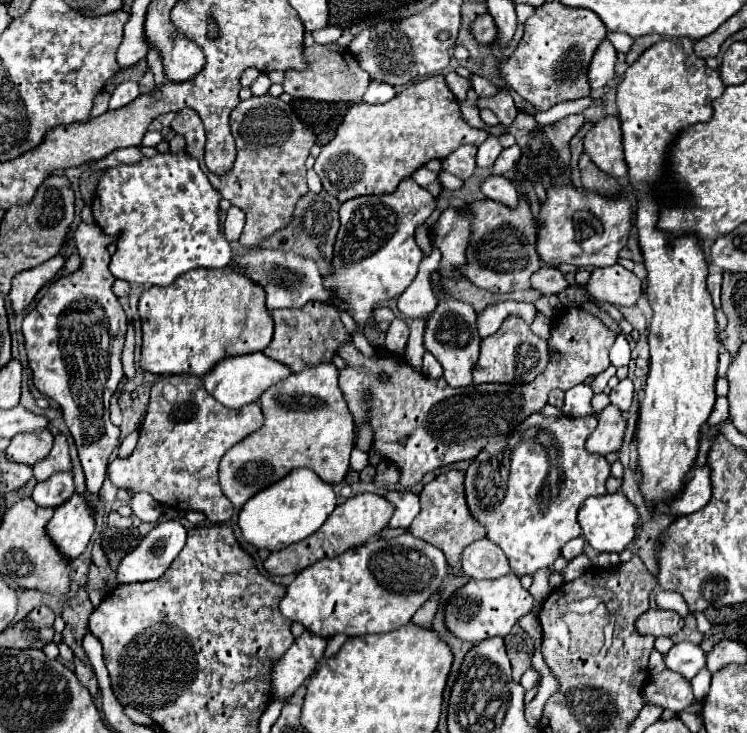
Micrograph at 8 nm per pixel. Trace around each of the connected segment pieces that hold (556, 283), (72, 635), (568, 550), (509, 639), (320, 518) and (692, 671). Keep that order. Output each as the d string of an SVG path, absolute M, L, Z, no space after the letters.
M540 268L536 270L536 274L532 274L532 286L544 296L552 296L552 294L560 294L562 290L566 290L568 282L560 270Z
M84 586L76 592L76 596L68 598L62 606L62 618L66 622L66 628L62 632L62 642L68 644L74 650L76 658L82 660L88 668L92 668L92 664L82 648L82 638L90 632L88 618L92 612L94 612L94 606L92 606L92 602L88 598L88 590Z
M578 536L578 538L570 540L570 542L564 546L562 556L564 556L566 560L572 560L572 558L576 558L582 550L584 550L584 538L582 538L582 536Z
M516 624L512 628L512 632L504 638L506 644L506 652L508 658L512 662L512 676L516 678L516 682L520 680L520 676L530 668L532 662L532 654L534 654L534 642L532 638L520 628L520 624Z
M292 470L288 478L282 478L280 482L268 486L268 490L256 494L256 498L250 498L240 510L238 524L244 540L256 550L264 548L268 552L278 552L314 534L334 508L336 494L332 486L322 482L312 470Z
M680 642L670 648L670 652L664 656L666 668L680 672L688 680L692 680L704 666L706 666L706 654L698 644L692 642Z

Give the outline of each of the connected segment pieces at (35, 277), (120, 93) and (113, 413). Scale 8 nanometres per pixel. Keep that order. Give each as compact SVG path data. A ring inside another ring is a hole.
M64 250L56 256L56 258L52 258L52 260L48 260L48 262L44 262L44 264L40 264L40 266L36 266L36 268L32 268L32 270L26 270L26 272L20 272L14 280L12 280L12 290L10 290L10 302L12 302L12 310L14 310L14 314L20 314L20 312L24 312L26 310L26 306L30 306L32 302L34 302L34 298L36 298L36 294L40 292L40 288L44 286L44 284L48 284L54 276L56 276L56 272L62 268L62 264L64 264Z
M122 82L122 84L118 84L116 90L112 92L112 98L110 98L110 110L116 110L116 108L122 108L122 106L130 104L136 96L140 96L138 82Z
M123 376L117 388L117 391L112 396L112 400L110 403L110 420L114 425L118 427L120 426L123 420L122 411L118 404L118 399L119 399L119 396L121 394L122 388L124 387L125 383L126 383L126 377Z

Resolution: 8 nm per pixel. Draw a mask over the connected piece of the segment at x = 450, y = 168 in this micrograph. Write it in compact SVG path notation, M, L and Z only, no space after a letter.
M474 144L460 146L448 158L442 160L442 168L462 180L468 180L476 170L476 150L478 148Z

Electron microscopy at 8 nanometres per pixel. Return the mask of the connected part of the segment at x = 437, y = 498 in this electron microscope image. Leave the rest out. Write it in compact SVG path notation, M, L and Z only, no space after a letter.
M450 470L428 482L420 492L420 506L422 510L410 524L408 532L442 550L448 564L460 570L462 550L474 540L484 538L484 528L478 522L472 522L472 516L468 514L468 506L464 502L464 472Z

